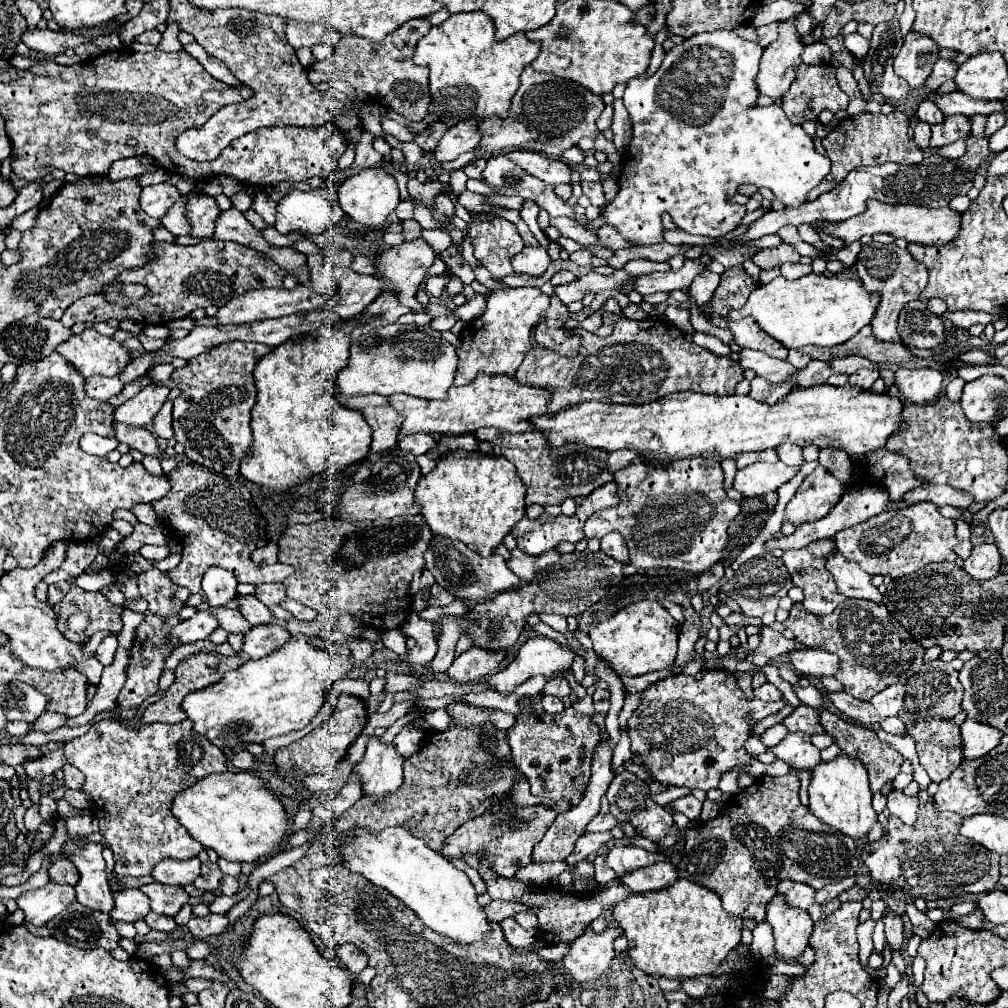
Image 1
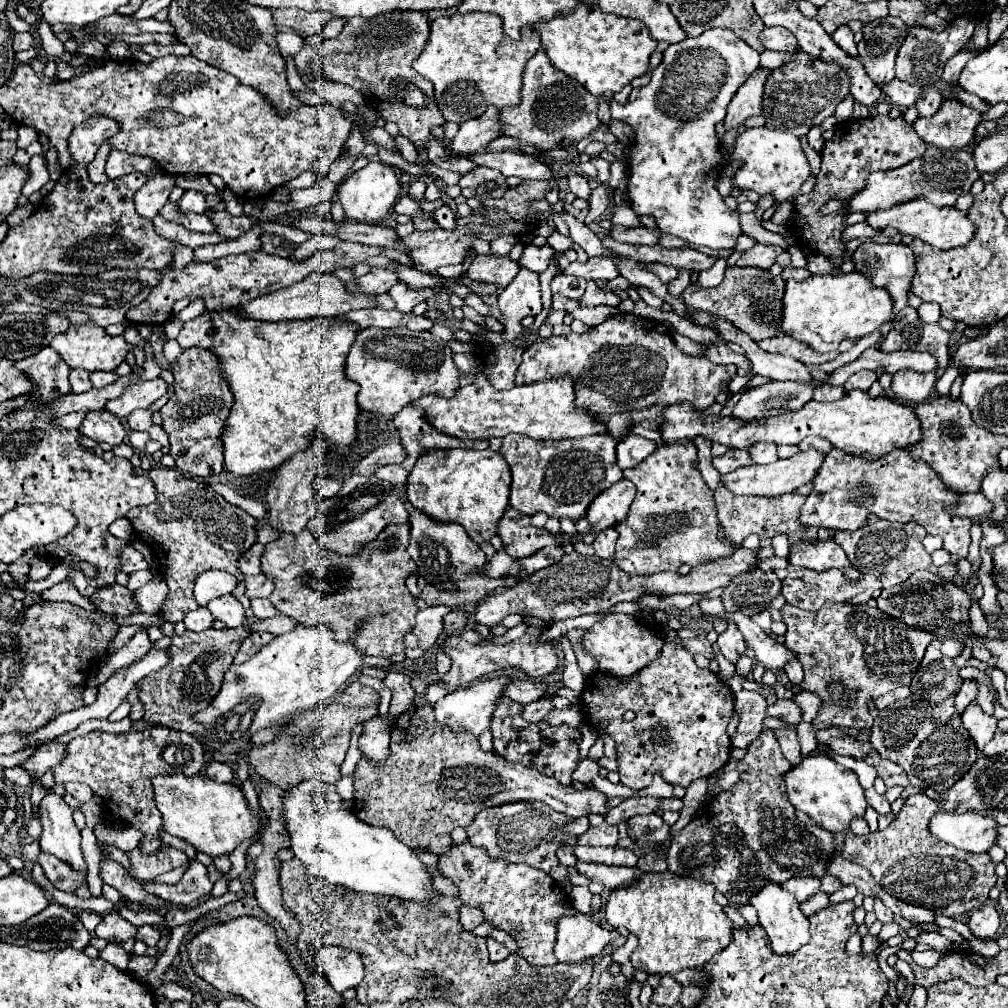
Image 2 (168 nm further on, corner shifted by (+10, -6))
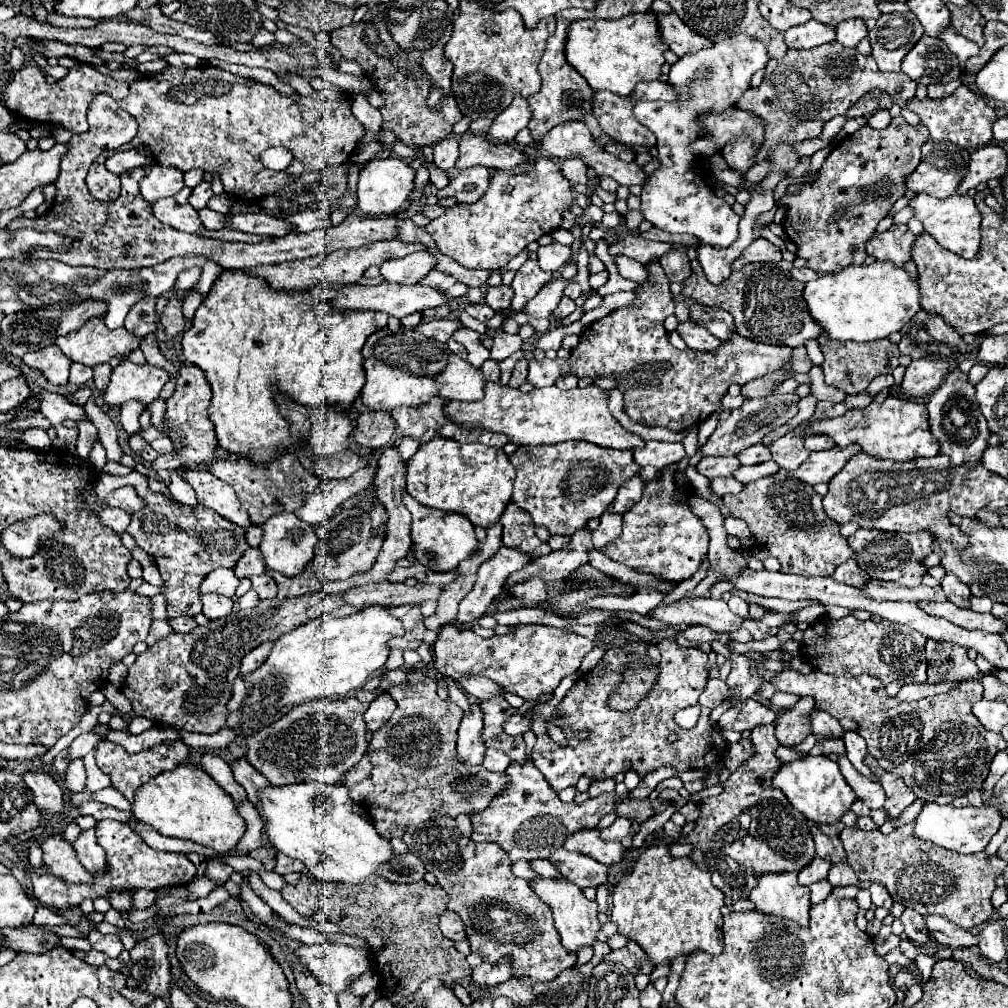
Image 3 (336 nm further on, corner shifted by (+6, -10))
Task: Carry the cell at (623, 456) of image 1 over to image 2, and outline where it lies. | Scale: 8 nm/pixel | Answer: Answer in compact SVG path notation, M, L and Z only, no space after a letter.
M629 434L627 438L623 438L623 442L617 444L617 464L621 470L631 468L639 464L643 458L647 458L649 452L655 452L655 448L657 448L657 442L637 434Z

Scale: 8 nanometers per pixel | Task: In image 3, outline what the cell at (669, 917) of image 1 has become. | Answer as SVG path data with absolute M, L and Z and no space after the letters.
M669 844L649 846L613 886L611 896L611 920L619 926L619 934L635 940L655 964L695 950L705 950L713 956L723 952L719 926L723 924L723 892L711 884L709 872L697 868L689 858L673 858Z

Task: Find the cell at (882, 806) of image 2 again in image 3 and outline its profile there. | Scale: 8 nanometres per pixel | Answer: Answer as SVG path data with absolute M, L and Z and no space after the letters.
M847 756L839 758L837 762L841 766L841 772L843 772L847 784L853 788L853 792L857 794L857 798L863 800L865 806L869 806L869 808L881 808L883 802L885 802L885 790L877 782L873 782L873 780L865 778L863 774L859 774L853 768L853 764L849 762Z

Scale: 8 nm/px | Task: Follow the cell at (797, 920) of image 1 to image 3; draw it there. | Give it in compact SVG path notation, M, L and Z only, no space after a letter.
M797 872L761 874L749 900L763 914L783 916L799 926L809 926L809 888L799 884Z

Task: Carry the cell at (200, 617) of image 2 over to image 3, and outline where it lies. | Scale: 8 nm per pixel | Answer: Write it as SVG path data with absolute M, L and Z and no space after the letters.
M169 618L169 626L173 628L173 632L181 632L181 634L187 634L187 632L191 632L195 626L197 626L197 622L193 620L193 618Z

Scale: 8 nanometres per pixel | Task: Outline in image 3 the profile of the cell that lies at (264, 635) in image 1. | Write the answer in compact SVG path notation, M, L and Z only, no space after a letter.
M265 642L265 644L259 644L255 650L251 650L251 652L241 660L241 672L247 674L247 672L253 672L255 668L259 668L259 666L267 660L271 648L273 648L273 644L271 644L271 642Z

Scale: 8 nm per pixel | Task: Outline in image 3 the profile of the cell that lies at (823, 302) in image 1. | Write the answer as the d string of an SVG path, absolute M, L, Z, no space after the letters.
M873 262L869 266L851 266L843 268L837 274L825 274L815 282L805 284L805 300L811 316L827 330L831 340L857 340L857 342L873 342L879 338L887 338L891 332L899 332L919 310L919 282L911 278L903 268L887 262Z

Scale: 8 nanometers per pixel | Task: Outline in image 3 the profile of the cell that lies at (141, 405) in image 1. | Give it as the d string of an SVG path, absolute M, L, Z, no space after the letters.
M123 360L111 374L109 386L105 390L105 402L113 408L127 400L151 404L159 396L165 382L169 382L169 374L163 368Z

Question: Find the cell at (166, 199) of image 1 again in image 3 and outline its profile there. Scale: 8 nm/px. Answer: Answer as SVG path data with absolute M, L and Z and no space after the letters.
M155 164L149 174L141 180L141 194L143 198L153 204L159 198L175 196L183 188L183 172L173 166Z

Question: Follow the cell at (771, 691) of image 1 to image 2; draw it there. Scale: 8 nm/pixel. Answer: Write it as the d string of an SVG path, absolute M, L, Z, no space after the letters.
M777 700L767 706L767 714L773 718L781 718L789 724L801 722L801 708L793 700Z

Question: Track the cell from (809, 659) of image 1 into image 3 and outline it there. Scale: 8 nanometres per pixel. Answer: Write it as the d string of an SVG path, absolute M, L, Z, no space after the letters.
M681 598L671 604L661 602L659 606L655 606L651 618L671 626L701 624L715 632L735 632L743 624L743 618L733 614L723 600L711 598Z

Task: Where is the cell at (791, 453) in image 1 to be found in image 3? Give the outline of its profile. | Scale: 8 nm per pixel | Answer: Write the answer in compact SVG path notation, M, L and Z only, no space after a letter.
M757 444L757 446L753 446L753 448L747 448L747 450L739 452L737 458L739 458L741 466L755 466L755 464L761 464L761 462L771 460L771 452L769 452L767 446Z

